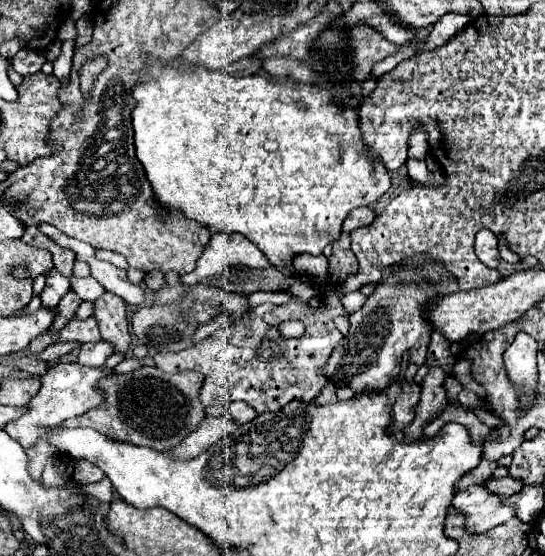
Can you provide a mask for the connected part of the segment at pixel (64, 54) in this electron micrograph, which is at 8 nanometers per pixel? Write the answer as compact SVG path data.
M65 41L61 47L61 53L59 57L52 62L53 64L53 75L55 75L60 81L67 80L71 66L72 57L75 49L75 41Z

